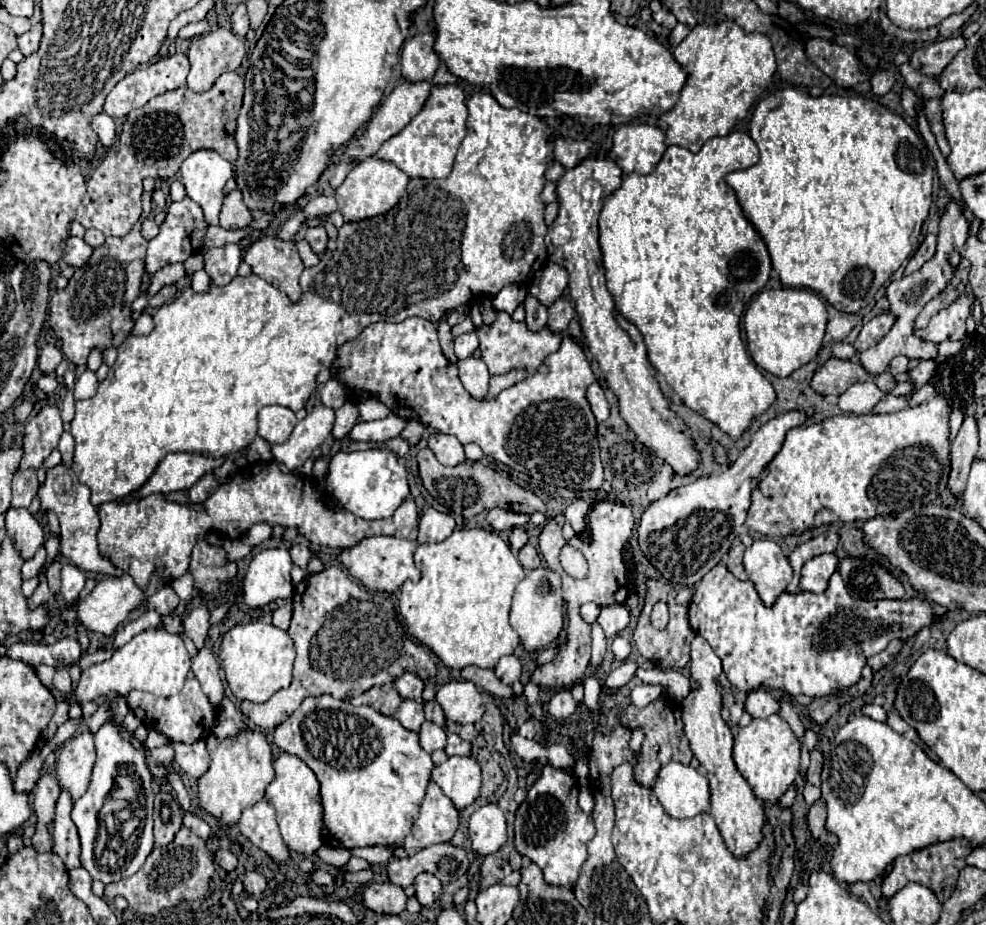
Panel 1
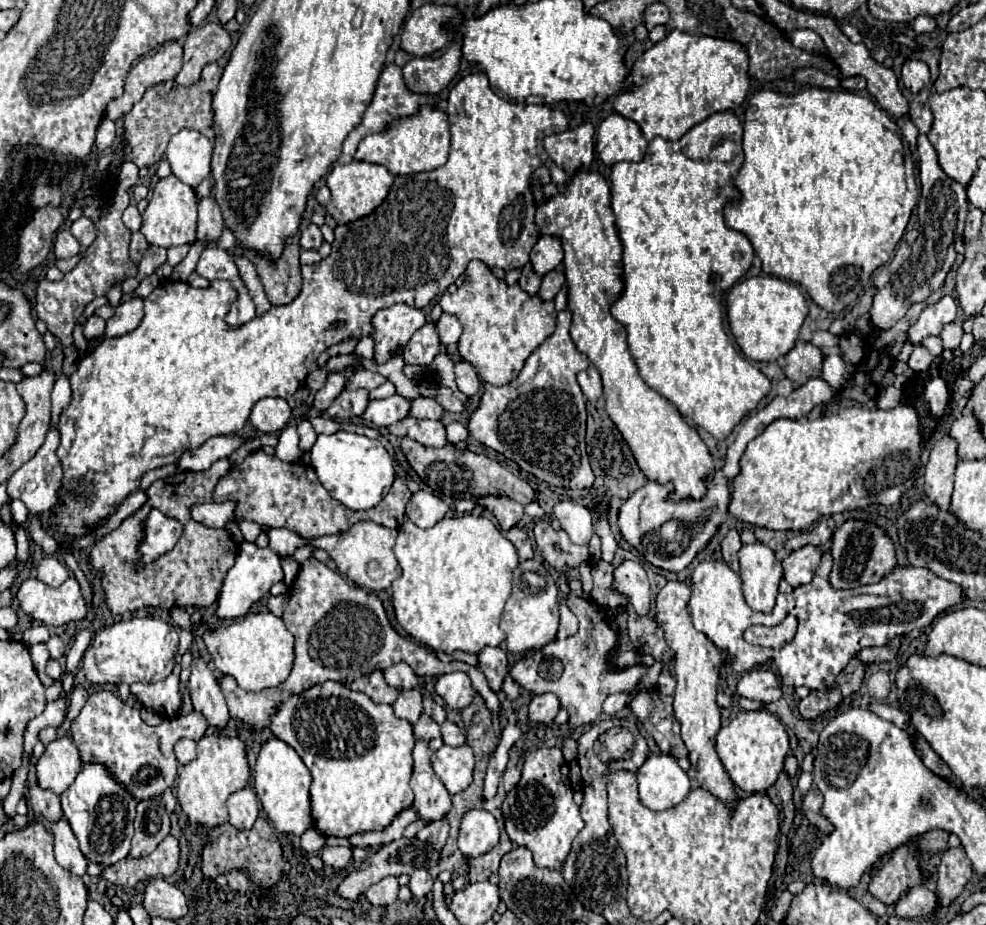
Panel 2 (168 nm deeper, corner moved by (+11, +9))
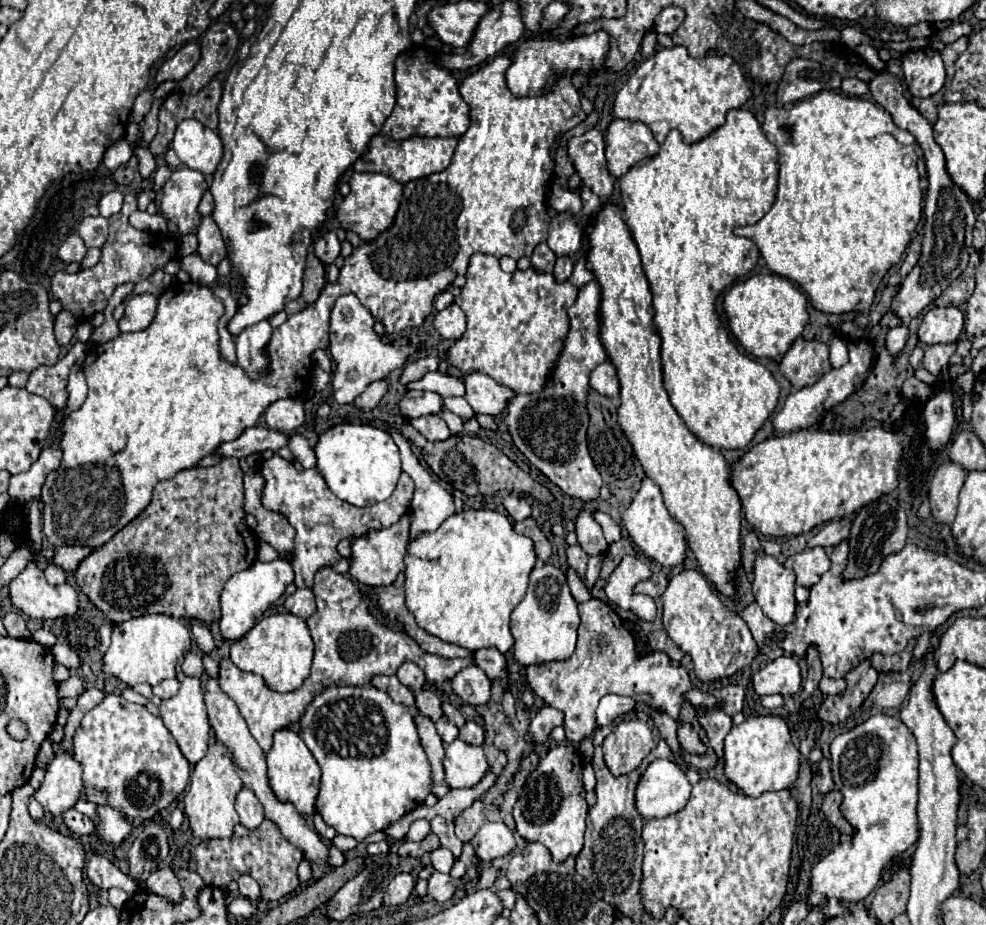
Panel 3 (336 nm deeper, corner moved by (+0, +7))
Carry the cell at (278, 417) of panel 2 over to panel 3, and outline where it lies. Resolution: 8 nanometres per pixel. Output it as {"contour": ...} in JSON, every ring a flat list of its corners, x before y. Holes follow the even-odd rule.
{"contour":[[297,398,277,400,265,410,265,420,267,420,269,428,291,434,305,422,303,402]]}

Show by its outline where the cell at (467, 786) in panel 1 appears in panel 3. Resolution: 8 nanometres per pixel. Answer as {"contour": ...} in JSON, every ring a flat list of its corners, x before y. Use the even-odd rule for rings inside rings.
{"contour":[[457,738,445,748,443,768,449,788,471,788,485,776,489,764,483,746,473,746]]}

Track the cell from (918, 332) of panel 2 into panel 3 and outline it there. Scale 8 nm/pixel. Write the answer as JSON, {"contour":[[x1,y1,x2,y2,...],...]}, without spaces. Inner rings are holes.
{"contour":[[955,306,933,308,925,314,919,326,919,340,923,344,949,344,959,340,963,332,963,312]]}

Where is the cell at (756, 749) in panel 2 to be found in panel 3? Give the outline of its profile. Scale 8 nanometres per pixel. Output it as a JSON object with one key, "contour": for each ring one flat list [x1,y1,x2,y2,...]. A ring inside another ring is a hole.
{"contour":[[753,716,743,724,731,728,725,738,723,770,727,780,731,780,745,796,761,796,763,792,789,788,799,770,799,750,791,742,789,728,779,716]]}

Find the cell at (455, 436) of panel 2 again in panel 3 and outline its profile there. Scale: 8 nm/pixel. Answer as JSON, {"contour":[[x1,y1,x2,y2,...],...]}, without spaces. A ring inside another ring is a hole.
{"contour":[[443,410,441,418,447,422,447,426,449,426,449,430,451,430,453,434,459,434,459,432,463,430,463,422,461,422,461,418,459,418,457,414,453,414,453,412,449,412,449,410]]}

